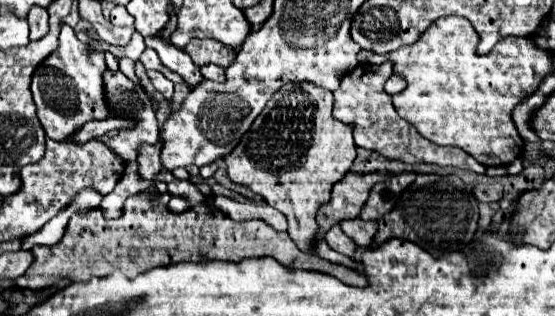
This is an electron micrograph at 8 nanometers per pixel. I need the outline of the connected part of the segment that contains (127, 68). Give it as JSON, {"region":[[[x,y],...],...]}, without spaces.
{"region":[[[120,57],[120,59],[118,59],[118,63],[120,63],[120,71],[122,71],[130,81],[134,81],[134,85],[142,87],[140,79],[138,79],[138,77],[136,77],[136,73],[134,73],[134,61],[132,61],[132,59],[128,59],[128,57]]]}

